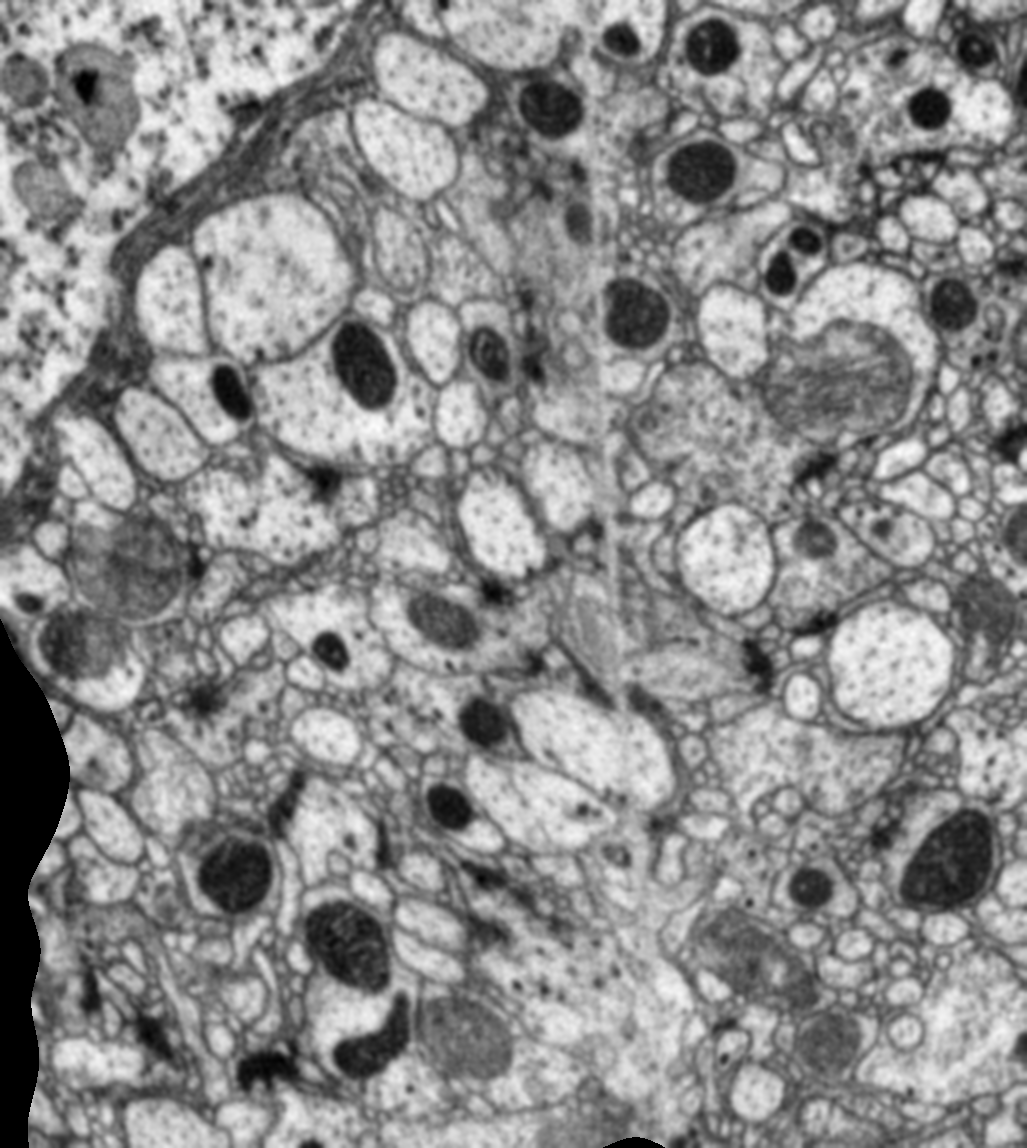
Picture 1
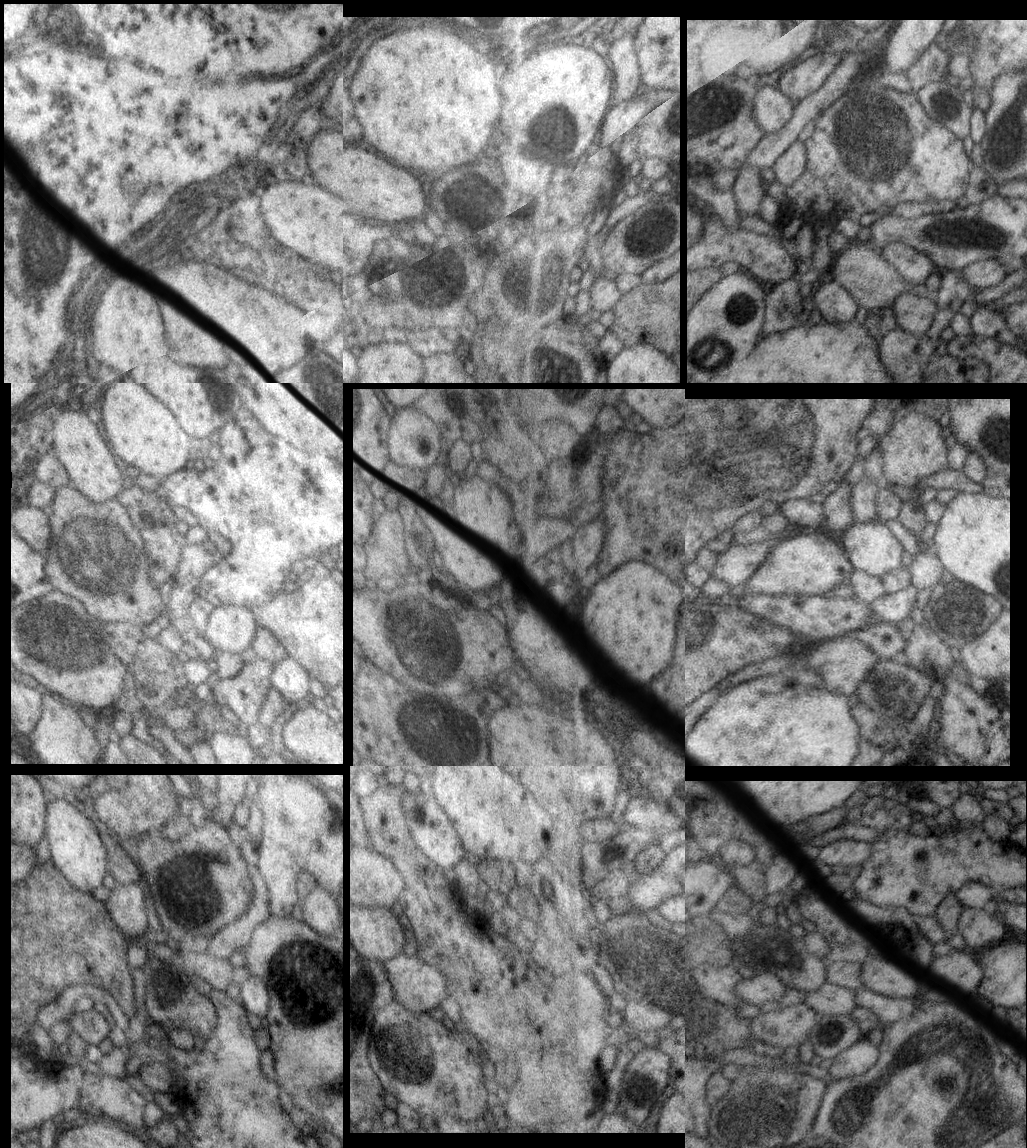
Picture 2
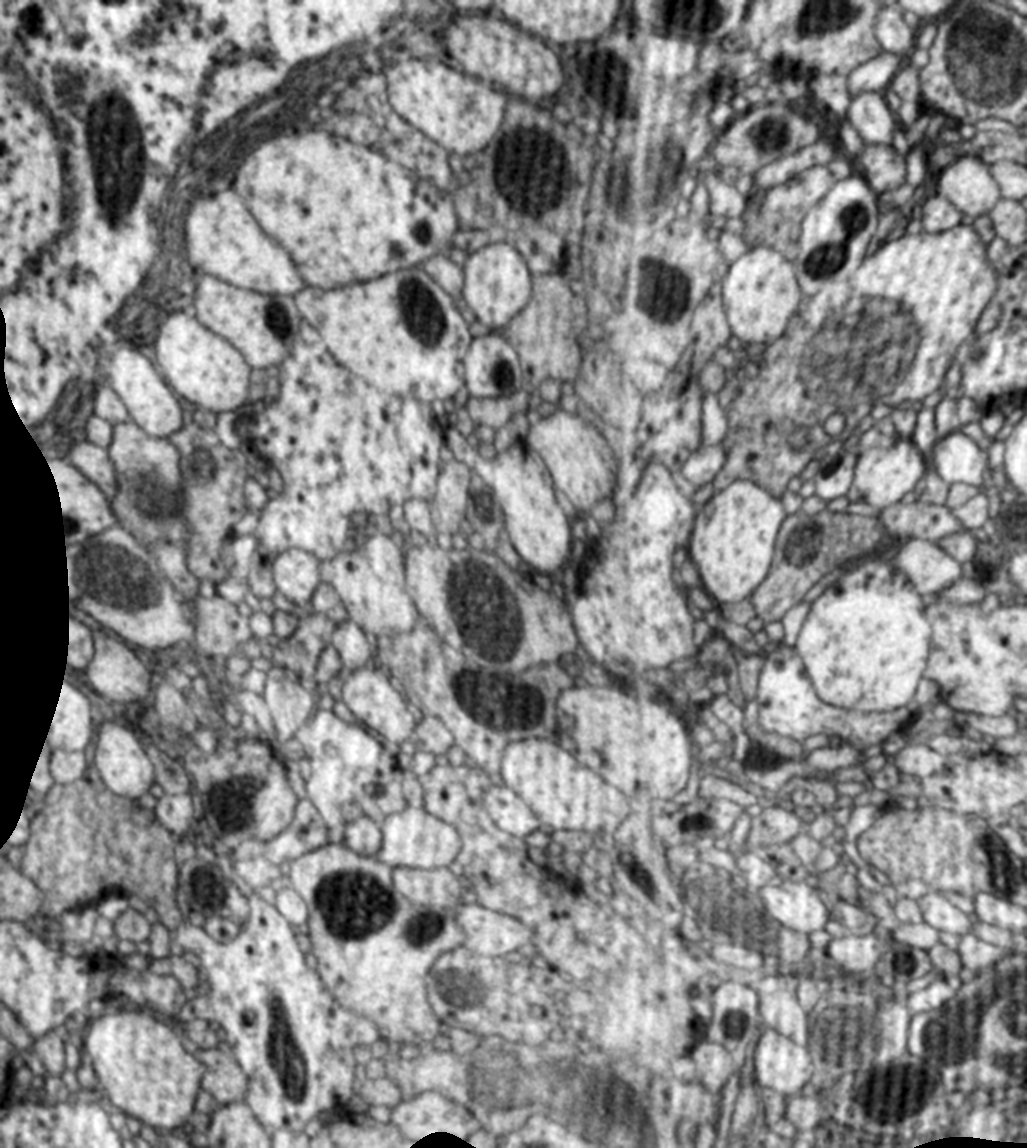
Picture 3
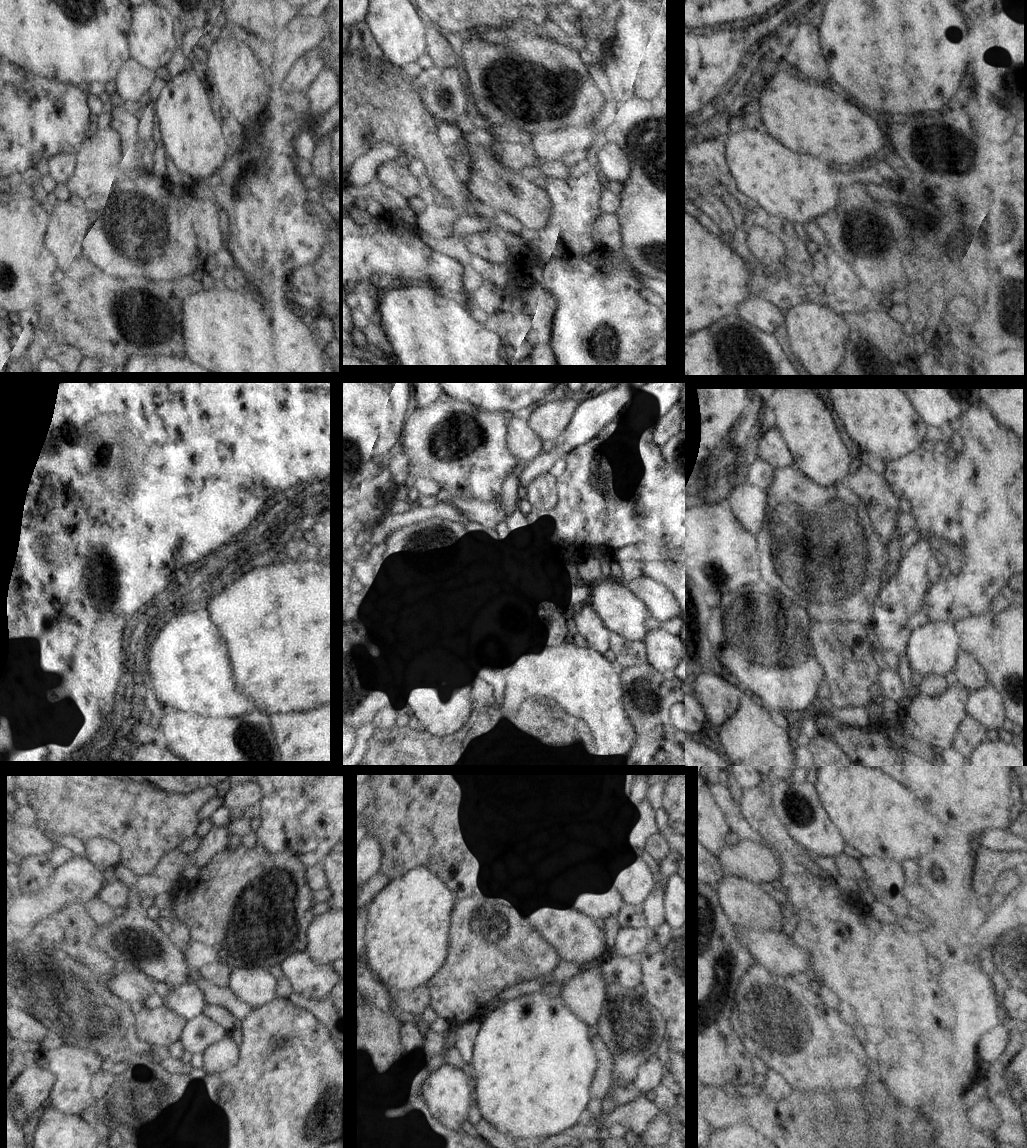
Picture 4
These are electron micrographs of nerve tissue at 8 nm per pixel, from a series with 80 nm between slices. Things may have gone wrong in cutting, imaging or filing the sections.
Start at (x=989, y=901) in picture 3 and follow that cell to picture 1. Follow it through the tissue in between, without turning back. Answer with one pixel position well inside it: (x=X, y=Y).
(x=1018, y=926)

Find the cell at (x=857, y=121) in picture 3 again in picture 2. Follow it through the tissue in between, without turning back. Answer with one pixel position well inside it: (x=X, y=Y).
(x=748, y=190)

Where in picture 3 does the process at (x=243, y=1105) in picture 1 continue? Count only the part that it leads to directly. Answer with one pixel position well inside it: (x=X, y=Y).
(x=223, y=1079)

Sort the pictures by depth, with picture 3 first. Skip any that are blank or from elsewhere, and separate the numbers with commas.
3, 2, 4, 1

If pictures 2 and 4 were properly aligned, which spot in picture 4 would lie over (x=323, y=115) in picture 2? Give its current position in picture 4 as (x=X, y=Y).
(x=782, y=68)

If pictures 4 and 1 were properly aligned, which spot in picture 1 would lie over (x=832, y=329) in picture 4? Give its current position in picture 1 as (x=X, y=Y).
(x=450, y=327)

